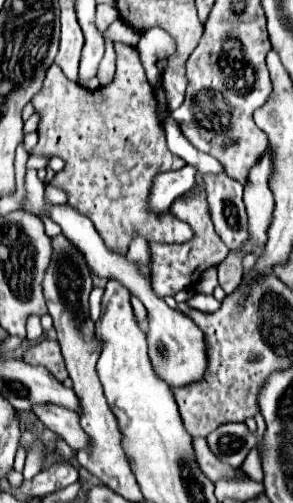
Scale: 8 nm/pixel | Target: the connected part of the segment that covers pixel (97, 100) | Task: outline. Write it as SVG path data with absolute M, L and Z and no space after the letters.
M116 42L114 49L116 53L114 81L96 91L84 89L78 83L70 81L62 73L62 69L56 67L54 63L48 67L40 93L32 97L32 105L40 115L40 121L38 121L40 139L38 139L38 145L30 151L30 155L64 159L66 167L60 171L62 175L56 173L56 177L52 179L52 185L62 187L68 193L68 203L96 225L96 231L100 233L108 249L114 249L116 253L124 255L134 235L142 235L146 237L146 241L184 243L194 237L194 229L186 221L180 221L170 213L166 213L164 217L154 217L146 211L148 191L152 187L154 177L161 172L180 169L186 163L172 155L166 147L166 137L164 137L164 131L160 129L158 115L156 115L156 99L146 79L146 71L142 67L136 47Z

